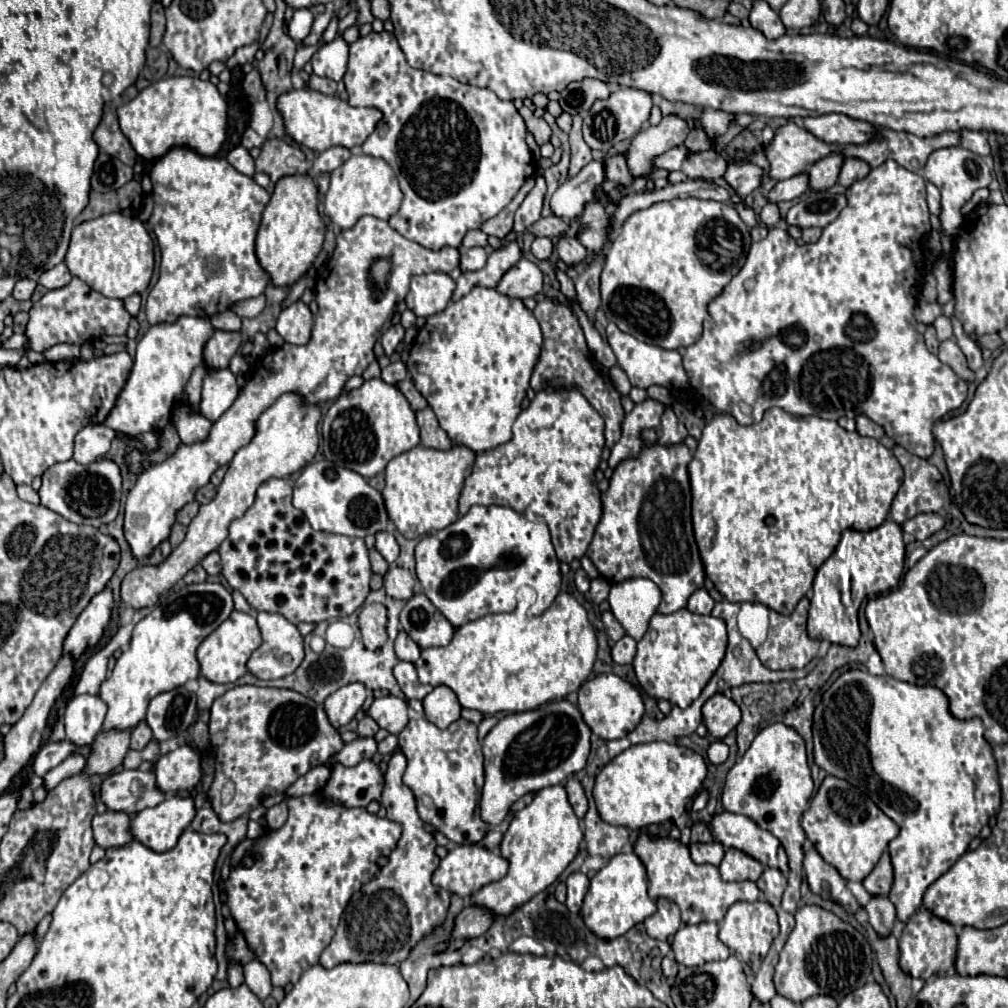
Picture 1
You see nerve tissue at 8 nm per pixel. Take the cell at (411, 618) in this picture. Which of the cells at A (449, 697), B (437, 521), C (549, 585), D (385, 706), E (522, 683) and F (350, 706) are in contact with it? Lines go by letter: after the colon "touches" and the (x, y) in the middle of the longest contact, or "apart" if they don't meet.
A: apart
B: apart
C: touches (438, 609)
D: apart
E: touches (441, 646)
F: apart

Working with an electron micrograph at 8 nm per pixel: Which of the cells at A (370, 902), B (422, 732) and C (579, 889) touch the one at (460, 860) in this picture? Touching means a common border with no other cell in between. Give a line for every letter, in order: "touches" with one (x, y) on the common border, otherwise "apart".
A: touches (435, 884)
B: touches (466, 844)
C: apart

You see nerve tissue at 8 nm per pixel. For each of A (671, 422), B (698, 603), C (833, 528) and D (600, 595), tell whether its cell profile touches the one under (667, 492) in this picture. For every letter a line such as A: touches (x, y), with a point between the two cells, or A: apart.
A: touches (670, 445)
B: touches (692, 594)
C: touches (691, 516)
D: touches (605, 580)

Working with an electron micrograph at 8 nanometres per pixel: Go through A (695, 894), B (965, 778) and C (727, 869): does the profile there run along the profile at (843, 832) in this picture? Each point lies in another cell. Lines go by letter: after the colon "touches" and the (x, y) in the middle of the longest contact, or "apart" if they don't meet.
A: apart
B: touches (872, 802)
C: apart

